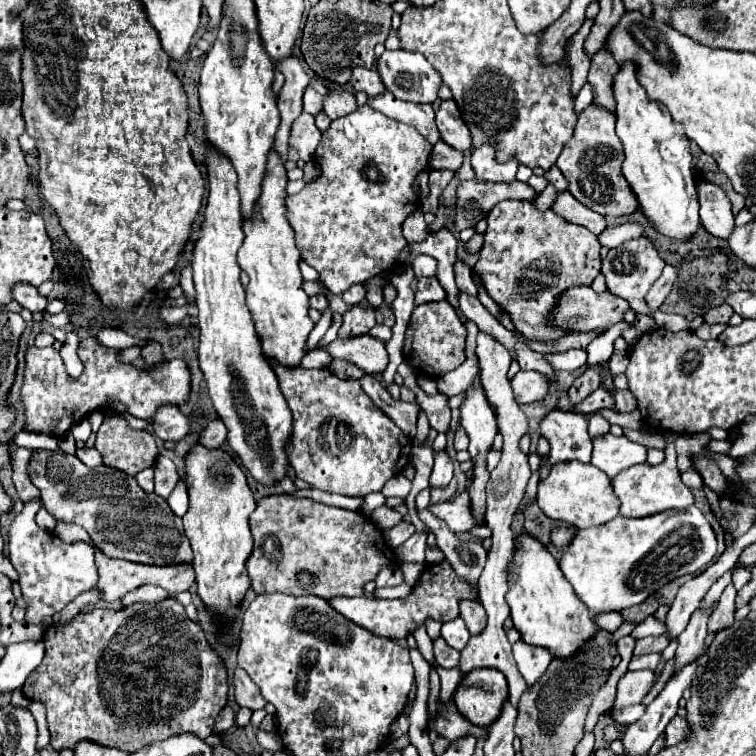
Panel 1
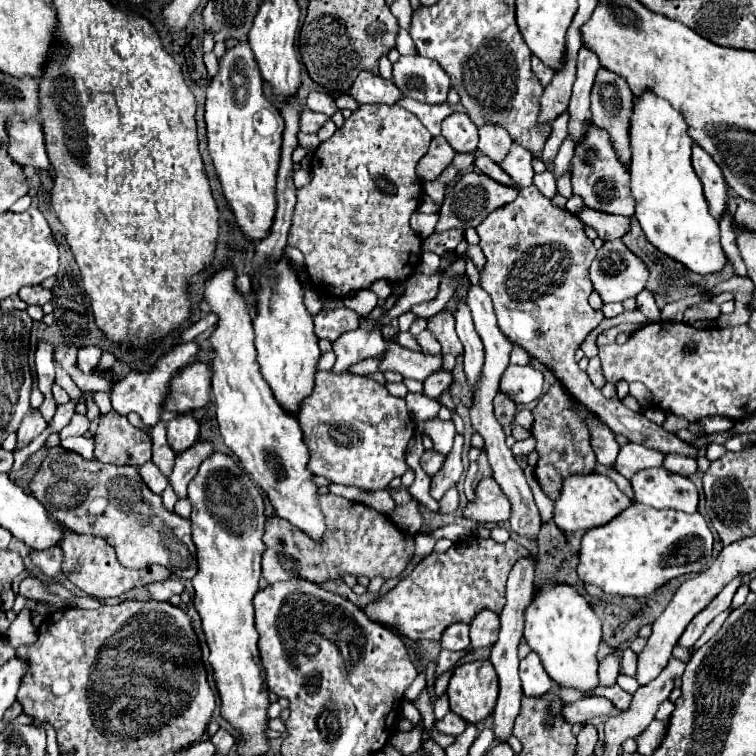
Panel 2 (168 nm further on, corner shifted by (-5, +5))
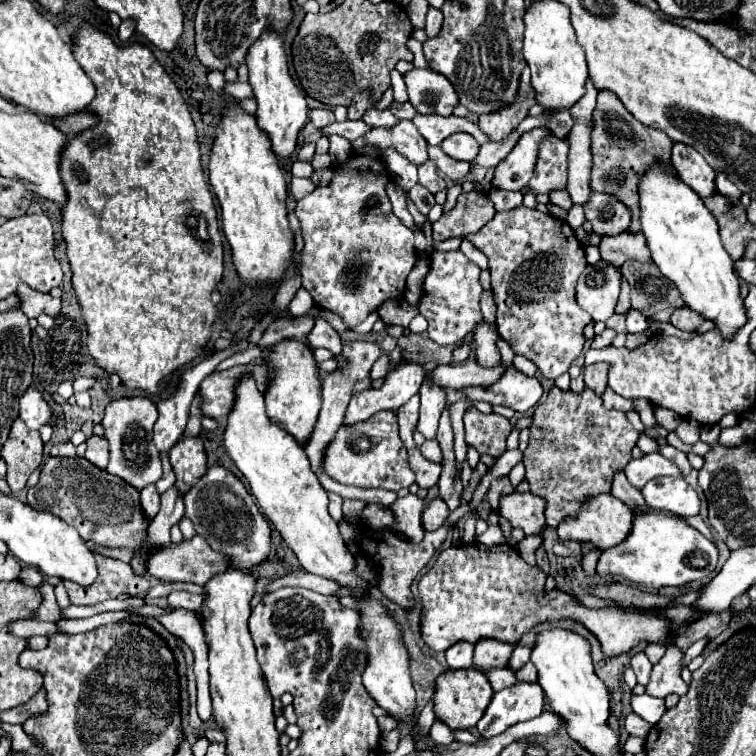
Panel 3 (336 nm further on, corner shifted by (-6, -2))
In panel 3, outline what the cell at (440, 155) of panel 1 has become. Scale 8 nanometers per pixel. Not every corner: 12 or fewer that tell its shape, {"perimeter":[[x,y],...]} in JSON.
{"perimeter":[[490,187],[496,211],[522,205],[520,191],[500,191]]}

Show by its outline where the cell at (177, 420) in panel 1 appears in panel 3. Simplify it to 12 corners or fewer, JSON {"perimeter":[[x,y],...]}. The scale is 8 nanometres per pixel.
{"perimeter":[[182,437],[170,451],[176,487],[186,493],[204,475],[200,437]]}

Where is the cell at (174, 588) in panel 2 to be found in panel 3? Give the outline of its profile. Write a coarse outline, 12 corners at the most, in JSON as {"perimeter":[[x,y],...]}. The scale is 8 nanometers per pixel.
{"perimeter":[[172,591],[168,605],[200,611],[202,595]]}

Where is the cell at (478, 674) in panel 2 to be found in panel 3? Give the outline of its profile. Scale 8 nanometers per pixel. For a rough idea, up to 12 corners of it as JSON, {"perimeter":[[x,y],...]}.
{"perimeter":[[480,669],[436,679],[434,713],[450,729],[470,729],[494,689]]}

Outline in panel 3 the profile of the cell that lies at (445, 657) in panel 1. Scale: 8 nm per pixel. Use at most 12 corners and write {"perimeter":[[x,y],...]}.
{"perimeter":[[436,719],[430,729],[434,743],[448,745],[454,741],[452,729]]}

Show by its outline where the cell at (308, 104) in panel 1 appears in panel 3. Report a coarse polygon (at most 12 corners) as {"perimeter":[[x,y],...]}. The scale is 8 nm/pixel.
{"perimeter":[[328,107],[312,109],[310,121],[320,129],[334,121]]}

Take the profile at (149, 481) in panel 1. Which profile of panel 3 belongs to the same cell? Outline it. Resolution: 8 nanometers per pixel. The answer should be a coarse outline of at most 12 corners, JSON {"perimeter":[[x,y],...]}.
{"perimeter":[[154,483],[140,491],[142,509],[152,519],[160,511]]}

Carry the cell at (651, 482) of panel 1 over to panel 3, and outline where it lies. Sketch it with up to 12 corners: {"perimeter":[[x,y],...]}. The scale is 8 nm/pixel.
{"perimeter":[[656,477],[640,491],[654,509],[680,517],[700,511],[680,477]]}

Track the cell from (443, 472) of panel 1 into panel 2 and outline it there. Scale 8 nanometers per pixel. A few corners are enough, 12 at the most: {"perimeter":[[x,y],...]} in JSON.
{"perimeter":[[431,418],[417,430],[433,440],[433,450],[449,454],[455,438],[451,420]]}

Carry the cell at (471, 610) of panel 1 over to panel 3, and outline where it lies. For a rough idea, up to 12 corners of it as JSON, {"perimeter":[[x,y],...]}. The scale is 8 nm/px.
{"perimeter":[[480,639],[474,645],[478,669],[506,667],[510,643]]}

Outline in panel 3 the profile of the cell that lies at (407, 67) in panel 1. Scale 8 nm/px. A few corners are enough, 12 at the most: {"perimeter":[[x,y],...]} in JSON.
{"perimeter":[[432,69],[404,75],[418,113],[452,115],[452,83]]}

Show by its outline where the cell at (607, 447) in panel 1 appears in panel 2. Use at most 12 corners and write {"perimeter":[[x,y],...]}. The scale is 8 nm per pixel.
{"perimeter":[[641,444],[621,446],[615,470],[631,480],[665,456]]}

